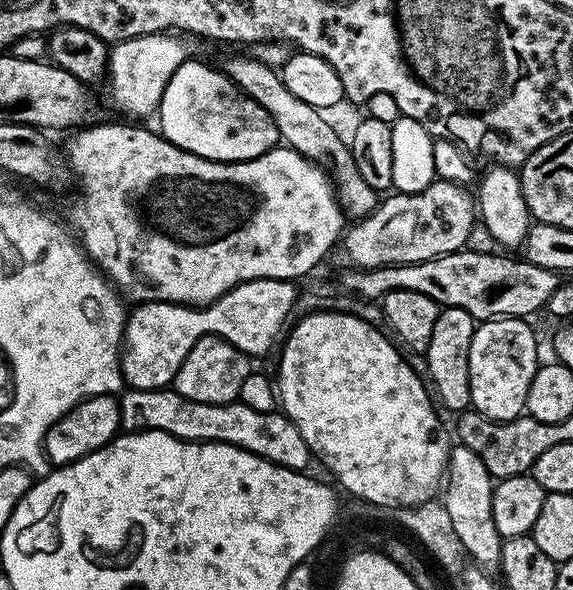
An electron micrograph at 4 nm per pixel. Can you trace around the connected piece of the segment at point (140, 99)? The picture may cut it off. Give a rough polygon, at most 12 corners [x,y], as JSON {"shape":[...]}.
{"shape":[[153,33],[108,53],[115,107],[151,116],[193,40]]}

